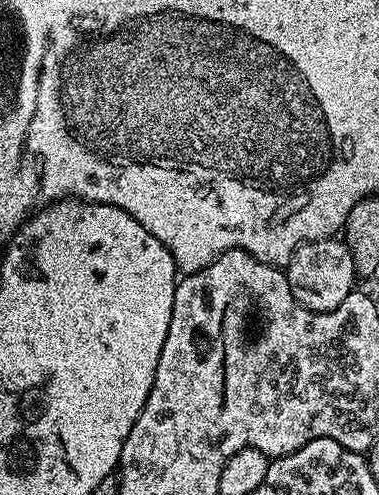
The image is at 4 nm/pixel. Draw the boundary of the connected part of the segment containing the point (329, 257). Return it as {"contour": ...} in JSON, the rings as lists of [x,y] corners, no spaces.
{"contour":[[[335,236],[297,247],[287,261],[285,273],[295,299],[313,312],[329,312],[337,308],[337,304],[341,304],[341,300],[345,300],[357,286],[353,256],[346,242]]]}

